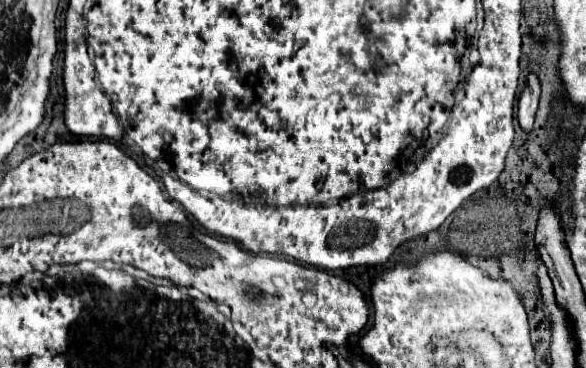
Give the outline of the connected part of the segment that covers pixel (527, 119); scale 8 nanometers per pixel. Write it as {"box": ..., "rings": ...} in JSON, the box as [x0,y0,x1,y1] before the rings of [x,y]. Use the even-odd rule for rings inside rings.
{"box":[518,72,540,130],"rings":[[[530,72],[518,100],[518,120],[524,130],[532,130],[534,114],[538,110],[538,100],[540,100],[540,80],[534,72]]]}

